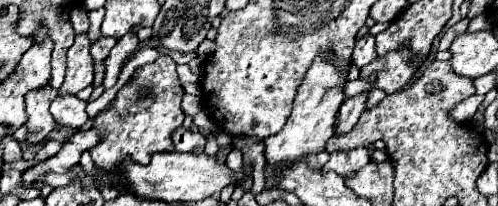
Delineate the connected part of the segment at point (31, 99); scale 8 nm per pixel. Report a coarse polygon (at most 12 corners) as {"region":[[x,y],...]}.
{"region":[[49,83],[25,95],[27,141],[35,145],[57,127],[49,105],[57,91]]}

